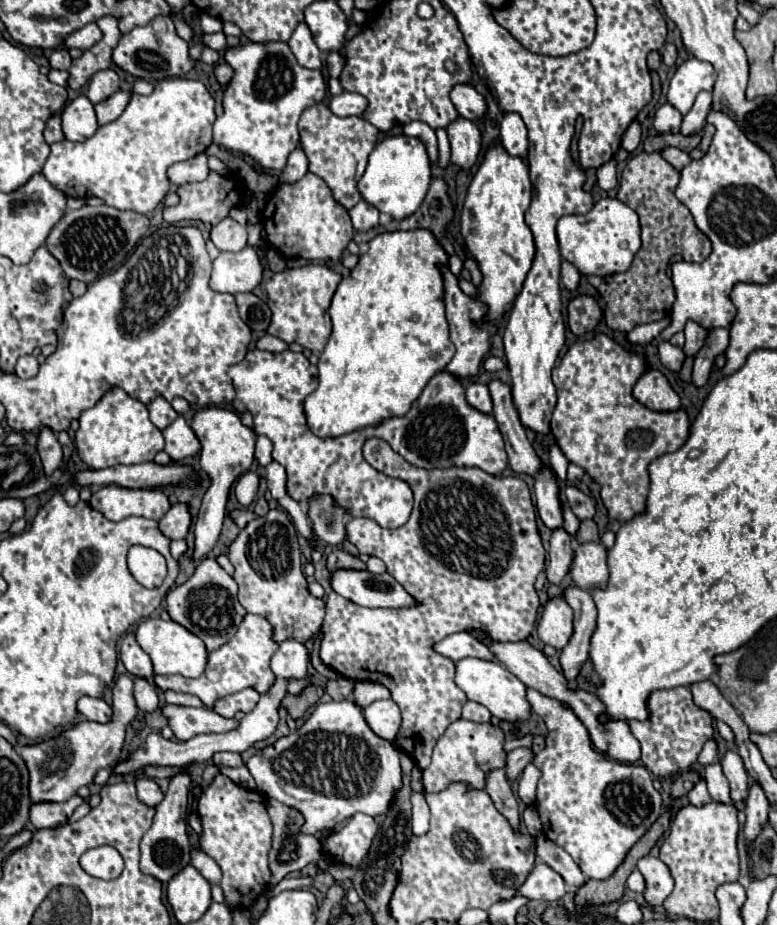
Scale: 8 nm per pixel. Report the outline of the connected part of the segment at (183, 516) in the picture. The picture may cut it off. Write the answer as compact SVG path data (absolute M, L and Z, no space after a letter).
M182 503L170 507L170 511L158 521L158 529L168 539L184 539L188 535L188 527L190 527L190 513L188 507Z

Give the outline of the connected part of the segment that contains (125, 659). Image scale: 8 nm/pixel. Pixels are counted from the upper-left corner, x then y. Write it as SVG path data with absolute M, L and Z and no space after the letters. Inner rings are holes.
M126 633L120 641L120 659L126 667L126 671L134 677L150 677L152 671L152 661L150 657L142 651L142 647L136 641L134 633Z

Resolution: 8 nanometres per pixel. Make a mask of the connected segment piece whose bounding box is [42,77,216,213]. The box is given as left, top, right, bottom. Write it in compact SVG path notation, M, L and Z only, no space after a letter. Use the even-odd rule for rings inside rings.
M170 77L158 81L150 95L132 93L132 101L126 107L126 111L116 121L98 127L98 131L90 139L82 143L64 139L60 143L50 145L52 151L44 163L42 173L66 197L80 197L80 199L98 197L106 205L116 207L120 211L148 213L162 203L164 195L170 189L170 179L166 175L166 169L172 163L192 159L194 155L210 147L214 121L216 121L214 99L204 87L204 83L194 79L184 79L184 77Z

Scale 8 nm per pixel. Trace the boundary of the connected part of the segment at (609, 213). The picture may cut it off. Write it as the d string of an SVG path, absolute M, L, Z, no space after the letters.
M614 197L600 199L586 215L566 215L556 225L560 255L582 275L624 273L640 249L640 223L636 211Z

